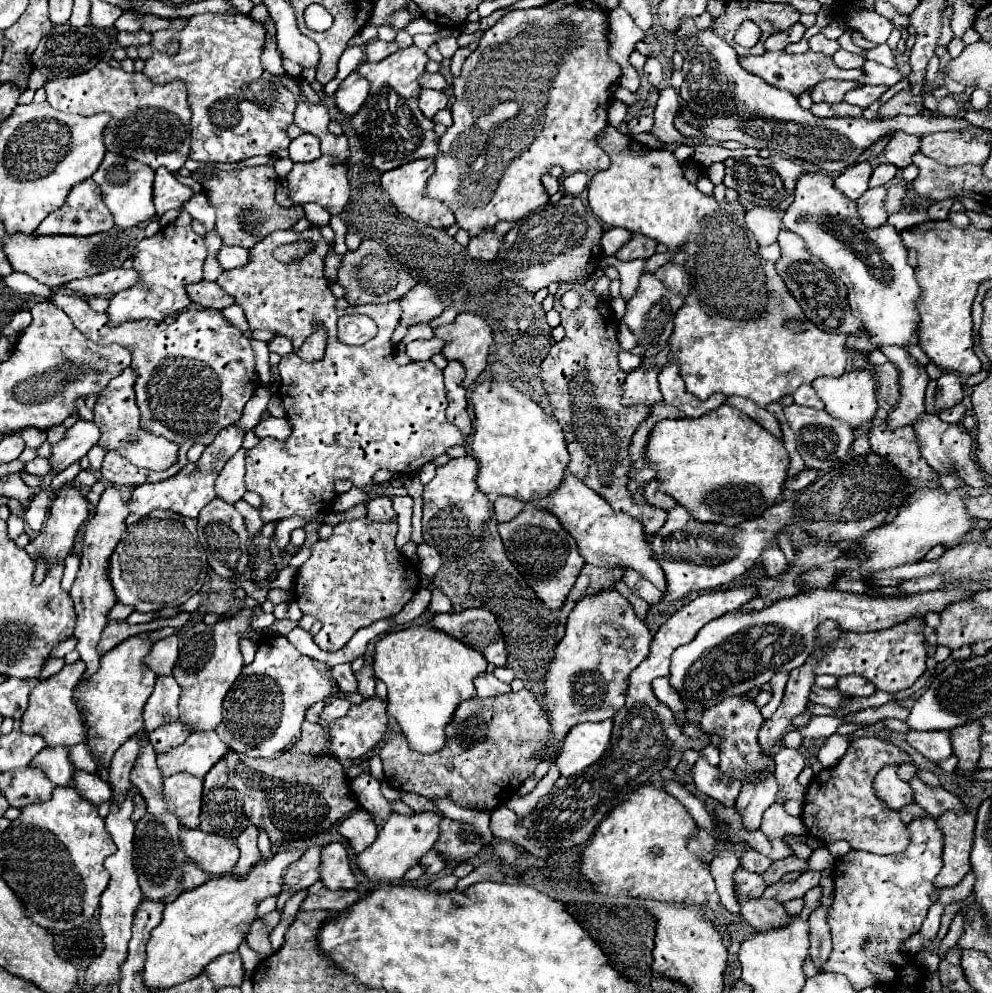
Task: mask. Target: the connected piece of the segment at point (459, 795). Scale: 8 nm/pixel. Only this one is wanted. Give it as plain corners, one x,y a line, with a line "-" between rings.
521,689
517,693
511,691
499,697
489,697
489,699
473,697
473,699
467,699
465,703
459,703
445,733
447,733
447,743
439,753
421,755
421,753
411,751
405,735
399,729
391,727
379,751
381,761
383,761
383,775
387,783
399,791
419,793
427,799
441,795
441,797
451,799
459,807
477,807
481,811
491,811
503,805
509,797
513,797
519,791
521,783
529,775
533,775
539,759
543,757
547,749
545,741
549,741
549,735
551,735
545,711
527,689

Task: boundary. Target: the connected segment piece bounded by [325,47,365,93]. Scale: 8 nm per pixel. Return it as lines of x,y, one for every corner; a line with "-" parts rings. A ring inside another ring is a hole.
347,47
345,53
341,55
341,59
339,59
337,75
325,85
325,91
327,91
327,93
333,93
333,91
341,85
341,81
347,77
347,73
349,73
349,71
355,71
355,69
361,65
363,57
365,57
365,53
363,53
361,47

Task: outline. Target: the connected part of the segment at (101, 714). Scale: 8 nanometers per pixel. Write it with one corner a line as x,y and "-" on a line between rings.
133,635
113,647
109,653
101,657
101,671
97,677
89,679
85,687
81,687
81,707
83,721
89,731
89,747
99,757
99,767
111,763
113,753
137,731
143,729
143,705
149,699
157,675
143,663
145,655
153,647
153,639
141,639
141,635

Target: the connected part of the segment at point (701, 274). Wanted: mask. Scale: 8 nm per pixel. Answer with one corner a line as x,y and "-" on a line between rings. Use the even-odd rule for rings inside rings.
609,127
601,135
601,147
609,151
611,165
593,175
587,185
591,211
611,227
623,227
633,233
651,237
667,249
681,249
687,253
685,269
690,276
691,289
685,305
675,315
675,329
669,339
671,355
679,361
679,375
687,391
705,401
713,393
741,395
755,401
759,407
793,395
799,385
813,383
821,375
843,375
847,367
847,337
845,333
827,333
817,329
801,311
795,297
787,291
775,265
763,259
757,251
753,233
745,227
743,207
727,201
717,203
691,185
681,171
681,163
667,149
649,149
639,145
633,137

